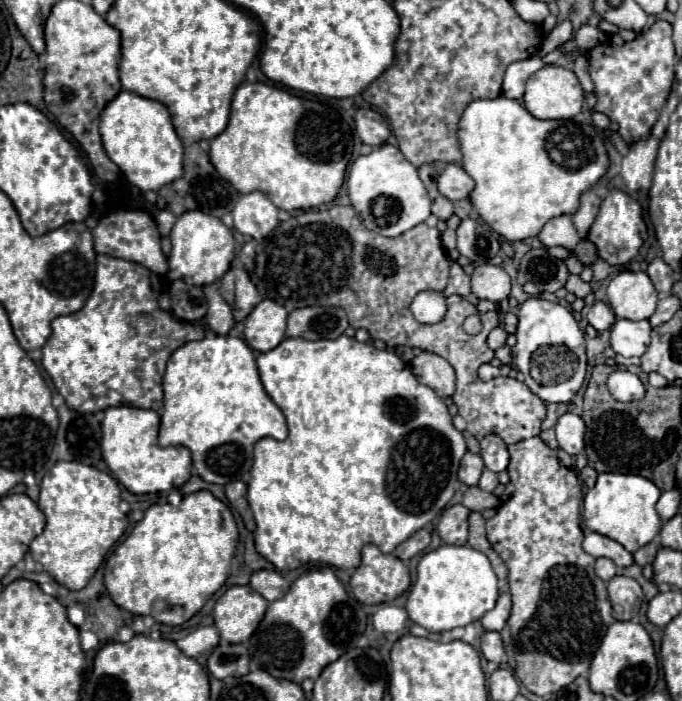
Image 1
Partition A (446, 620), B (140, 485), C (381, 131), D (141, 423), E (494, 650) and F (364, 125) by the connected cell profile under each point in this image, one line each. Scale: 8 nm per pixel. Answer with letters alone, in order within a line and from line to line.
A
B D
C F
E

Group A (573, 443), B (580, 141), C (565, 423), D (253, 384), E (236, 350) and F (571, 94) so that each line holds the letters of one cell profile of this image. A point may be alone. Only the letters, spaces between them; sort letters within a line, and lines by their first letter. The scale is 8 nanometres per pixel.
A C
B
D E
F

